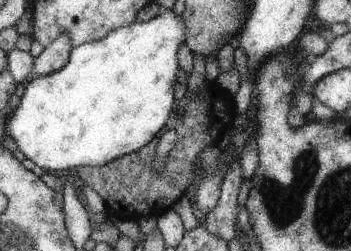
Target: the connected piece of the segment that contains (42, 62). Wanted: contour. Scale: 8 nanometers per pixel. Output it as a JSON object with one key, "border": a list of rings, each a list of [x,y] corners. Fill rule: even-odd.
{"border":[[[60,33],[37,57],[34,57],[30,73],[34,77],[46,76],[57,71],[67,63],[71,48],[70,37],[66,33]]]}

